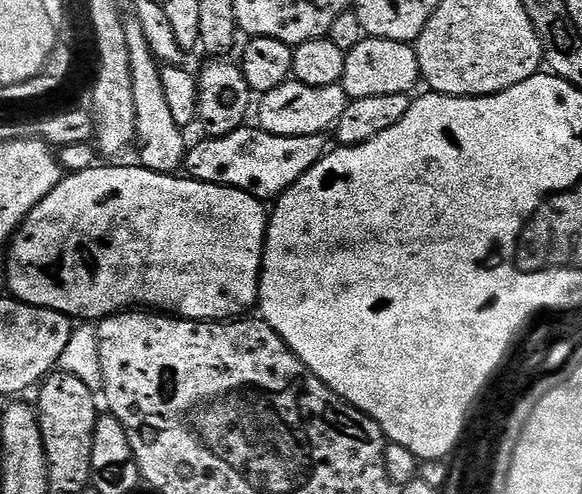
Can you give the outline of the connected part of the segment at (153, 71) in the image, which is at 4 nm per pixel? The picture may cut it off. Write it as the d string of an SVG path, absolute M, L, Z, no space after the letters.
M135 18L124 20L126 30L126 46L130 50L130 78L134 90L134 110L136 111L136 138L134 153L139 167L149 168L155 172L176 174L181 171L186 160L185 133L174 122L170 114L170 106L166 99L166 89L162 86L162 67L155 54L150 50L150 42L146 42L146 34L142 32L141 23Z

